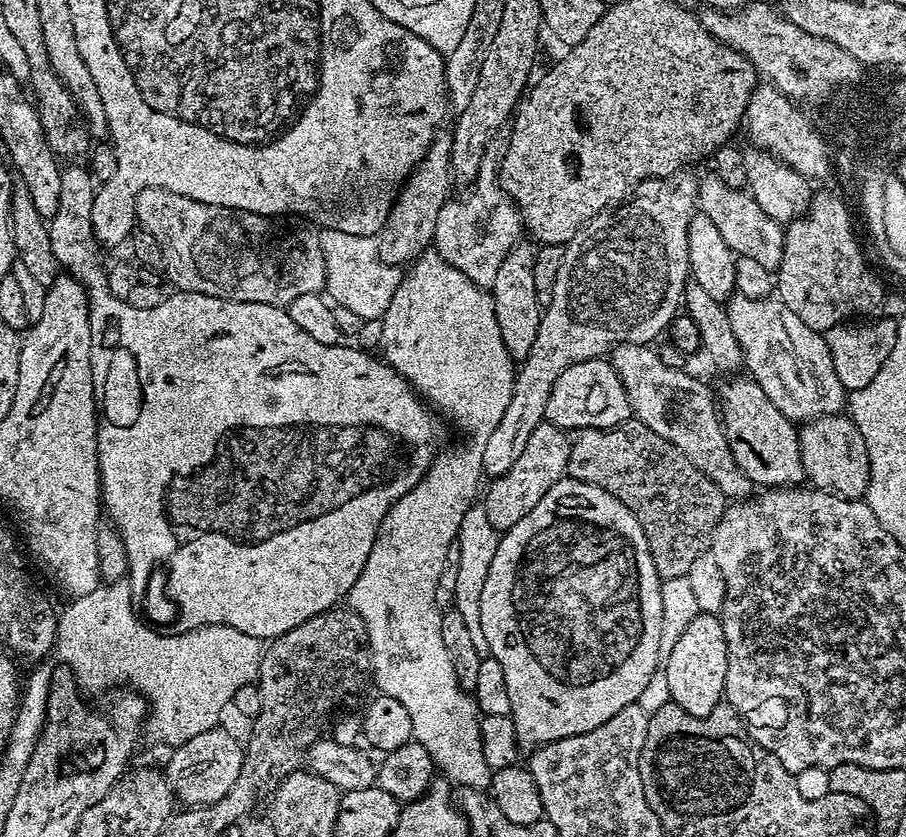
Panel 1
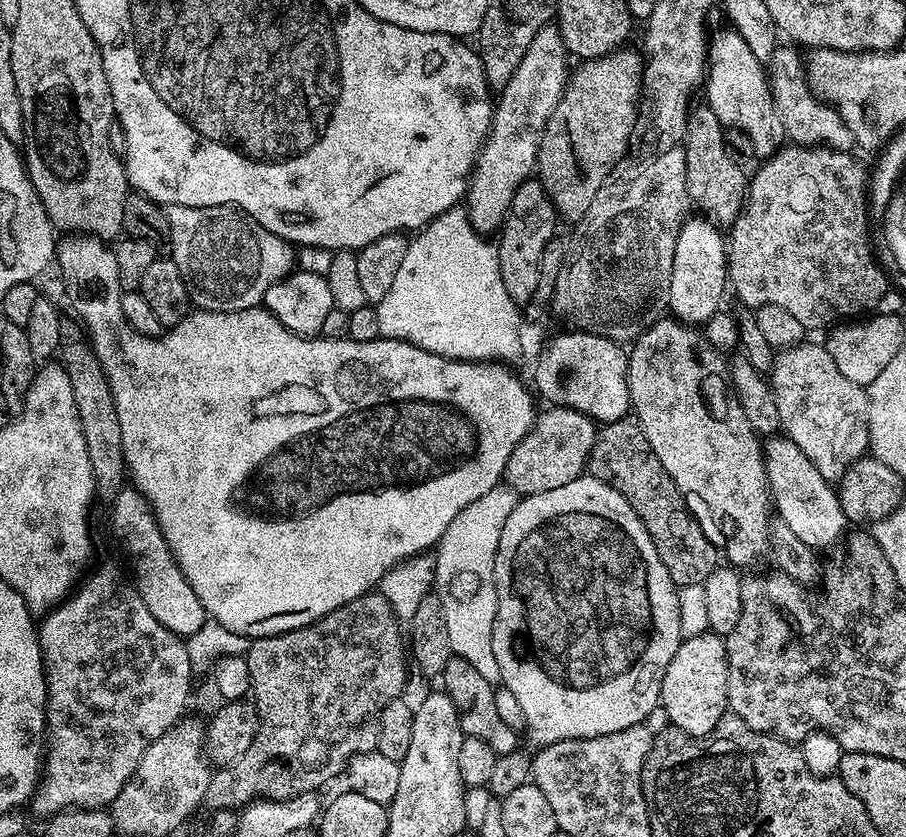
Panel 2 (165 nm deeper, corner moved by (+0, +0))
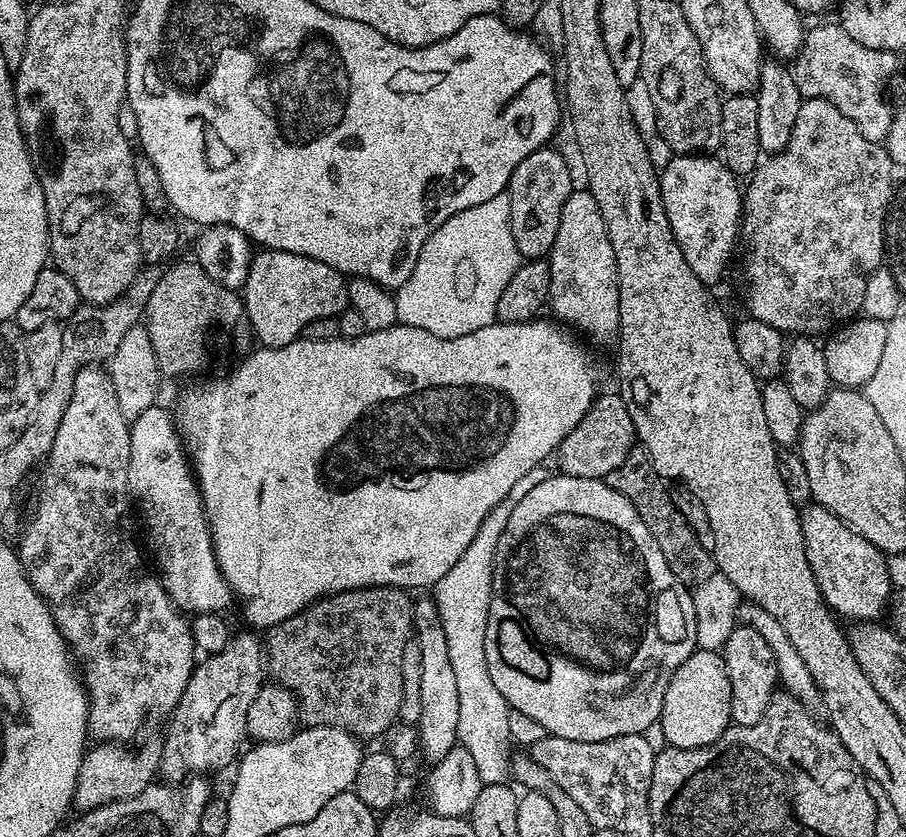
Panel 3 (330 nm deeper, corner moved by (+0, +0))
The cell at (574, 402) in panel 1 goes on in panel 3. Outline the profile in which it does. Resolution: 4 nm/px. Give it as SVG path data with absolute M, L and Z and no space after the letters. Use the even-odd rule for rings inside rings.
M574 190L566 198L558 234L554 234L554 246L546 259L552 275L548 295L551 315L577 333L585 332L600 340L615 337L620 330L618 270L606 222L602 222L598 202L591 192Z

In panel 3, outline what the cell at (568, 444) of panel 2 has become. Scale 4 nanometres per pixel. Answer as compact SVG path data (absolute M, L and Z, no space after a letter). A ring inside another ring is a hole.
M601 391L582 418L582 422L578 422L578 426L574 426L570 434L566 434L566 438L554 453L554 460L560 463L559 471L565 476L604 480L610 474L610 470L618 470L618 466L626 462L636 443L634 422L619 391Z

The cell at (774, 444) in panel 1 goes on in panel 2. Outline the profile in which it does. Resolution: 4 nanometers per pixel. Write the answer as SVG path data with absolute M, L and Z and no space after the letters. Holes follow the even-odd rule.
M769 435L762 447L768 490L779 520L786 522L786 526L794 530L794 535L802 538L802 542L811 548L832 548L840 539L841 543L846 536L844 528L849 527L849 522L842 514L837 489L826 478L822 478L822 474L818 474L814 462L810 462L810 458L806 458L806 454L802 454L802 450L798 450L798 446L794 446L787 436Z

